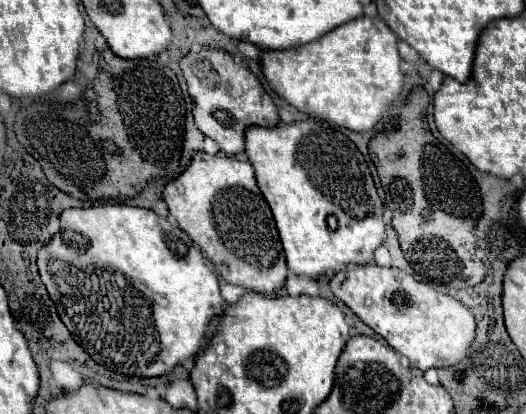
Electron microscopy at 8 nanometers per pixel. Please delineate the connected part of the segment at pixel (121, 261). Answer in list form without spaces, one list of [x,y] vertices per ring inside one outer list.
[[[94,204],[90,208],[70,208],[64,210],[60,216],[60,232],[50,240],[48,246],[44,246],[38,252],[38,268],[40,268],[40,278],[52,298],[52,302],[56,304],[62,322],[66,324],[66,328],[70,330],[72,338],[90,354],[90,358],[96,364],[102,364],[118,374],[124,376],[140,376],[140,378],[154,378],[154,376],[164,376],[166,372],[174,370],[178,364],[182,364],[184,360],[194,360],[202,348],[204,348],[204,340],[206,340],[206,332],[208,326],[212,322],[212,318],[222,316],[226,310],[226,302],[220,294],[218,288],[218,278],[216,274],[206,266],[204,256],[200,252],[200,248],[186,236],[186,232],[182,232],[178,226],[174,226],[170,220],[158,216],[152,210],[146,208],[134,208],[134,206],[124,206],[124,204]]]

